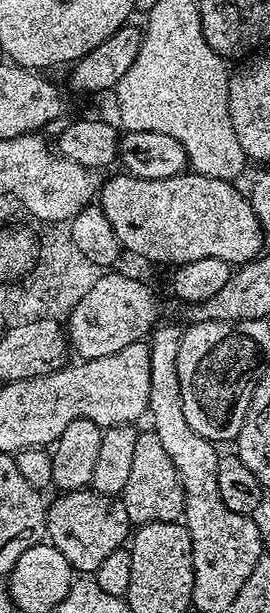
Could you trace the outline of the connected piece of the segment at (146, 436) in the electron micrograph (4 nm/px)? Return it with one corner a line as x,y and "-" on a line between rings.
145,429
135,441
135,454
131,461
131,473
127,473
127,485
119,496
123,509
127,509
130,524
176,523
185,513
185,494
179,481
179,473
167,457
167,449
152,429

